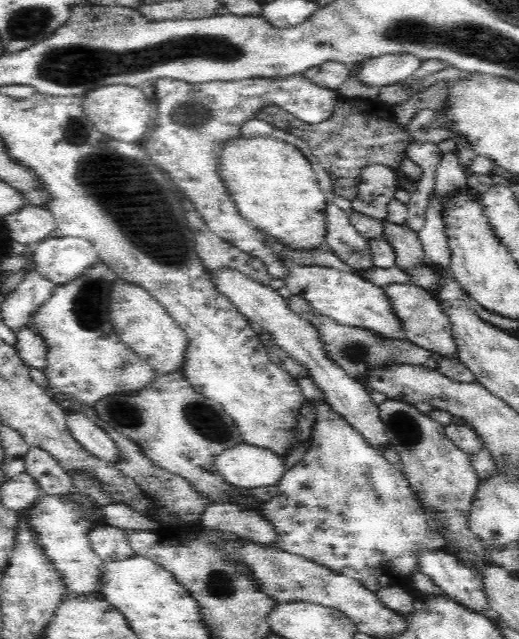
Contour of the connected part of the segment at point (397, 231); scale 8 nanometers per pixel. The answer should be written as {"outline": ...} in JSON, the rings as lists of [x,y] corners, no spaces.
{"outline":[[[389,221],[383,223],[386,239],[396,253],[396,266],[405,273],[413,273],[417,267],[424,265],[425,254],[422,241],[407,225],[395,225]]]}

